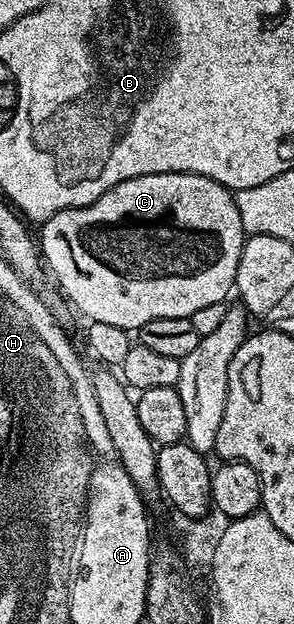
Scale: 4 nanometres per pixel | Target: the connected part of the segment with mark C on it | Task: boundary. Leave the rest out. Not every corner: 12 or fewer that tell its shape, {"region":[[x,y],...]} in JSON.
{"region":[[151,174],[39,227],[85,319],[139,331],[225,301],[233,191]]}

